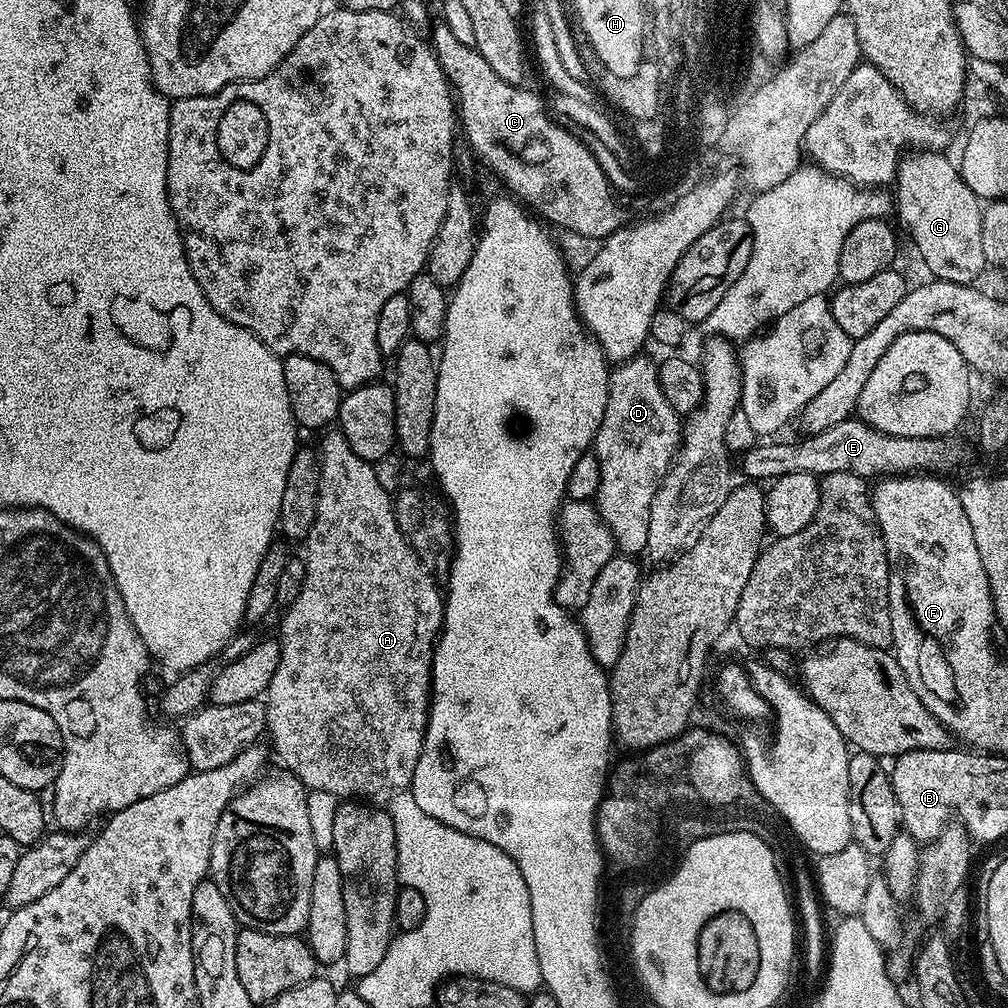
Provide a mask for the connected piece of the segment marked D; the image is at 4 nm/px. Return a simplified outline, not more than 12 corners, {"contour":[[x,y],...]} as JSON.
{"contour":[[657,361],[611,369],[594,503],[624,554],[682,443]]}

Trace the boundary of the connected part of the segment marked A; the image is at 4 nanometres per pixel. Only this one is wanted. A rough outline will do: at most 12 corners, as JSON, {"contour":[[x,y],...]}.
{"contour":[[318,447],[267,735],[387,802],[424,745],[444,597],[372,464]]}

